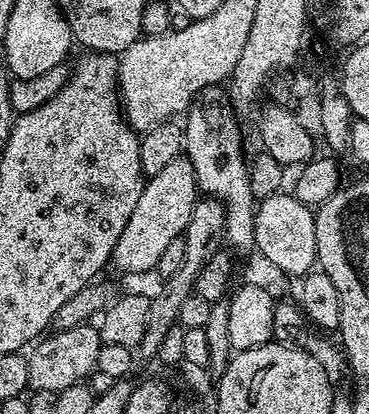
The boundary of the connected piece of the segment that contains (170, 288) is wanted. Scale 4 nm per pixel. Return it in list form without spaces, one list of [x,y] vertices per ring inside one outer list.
[[[203,197],[192,212],[192,220],[188,220],[188,228],[184,235],[186,240],[184,264],[178,269],[178,273],[162,278],[160,282],[162,287],[159,288],[158,295],[150,298],[148,328],[144,328],[144,340],[140,340],[140,344],[136,347],[139,359],[157,359],[158,349],[165,334],[173,326],[179,325],[180,304],[184,304],[184,300],[188,300],[188,296],[194,293],[196,276],[200,276],[200,268],[204,268],[204,264],[208,264],[208,260],[212,260],[212,256],[216,256],[223,249],[225,236],[226,210],[217,198]]]

